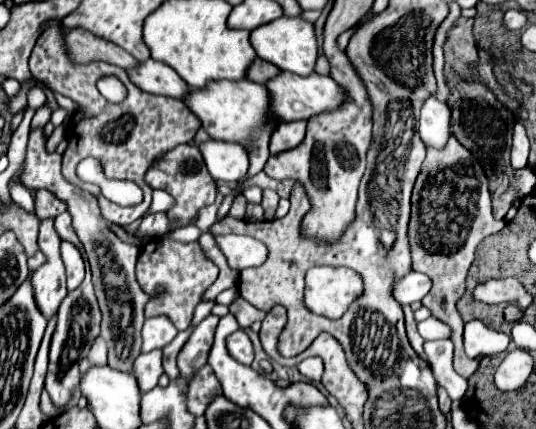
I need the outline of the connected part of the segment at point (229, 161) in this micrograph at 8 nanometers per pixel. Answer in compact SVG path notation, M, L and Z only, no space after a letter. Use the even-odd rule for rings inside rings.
M210 139L200 145L200 151L216 181L236 183L248 173L248 153L236 143Z

